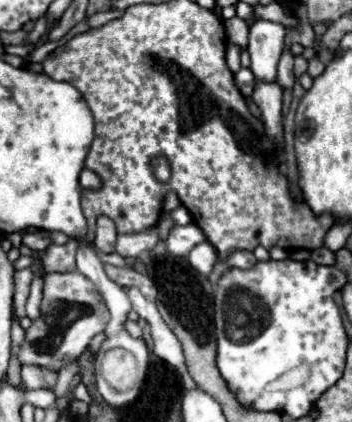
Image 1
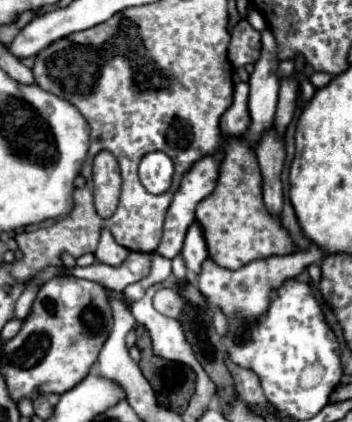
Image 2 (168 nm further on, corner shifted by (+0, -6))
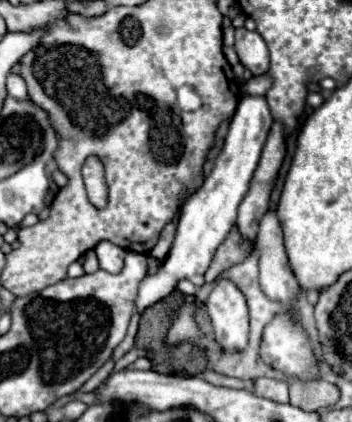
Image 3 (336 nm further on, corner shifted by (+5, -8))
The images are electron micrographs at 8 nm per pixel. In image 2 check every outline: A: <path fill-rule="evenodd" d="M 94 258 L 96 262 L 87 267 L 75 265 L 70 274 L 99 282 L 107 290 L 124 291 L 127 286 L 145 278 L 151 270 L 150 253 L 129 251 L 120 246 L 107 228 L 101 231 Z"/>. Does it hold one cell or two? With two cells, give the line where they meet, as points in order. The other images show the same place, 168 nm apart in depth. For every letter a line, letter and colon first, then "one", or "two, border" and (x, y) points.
A: two, border (130, 251), (117, 266), (96, 262)

